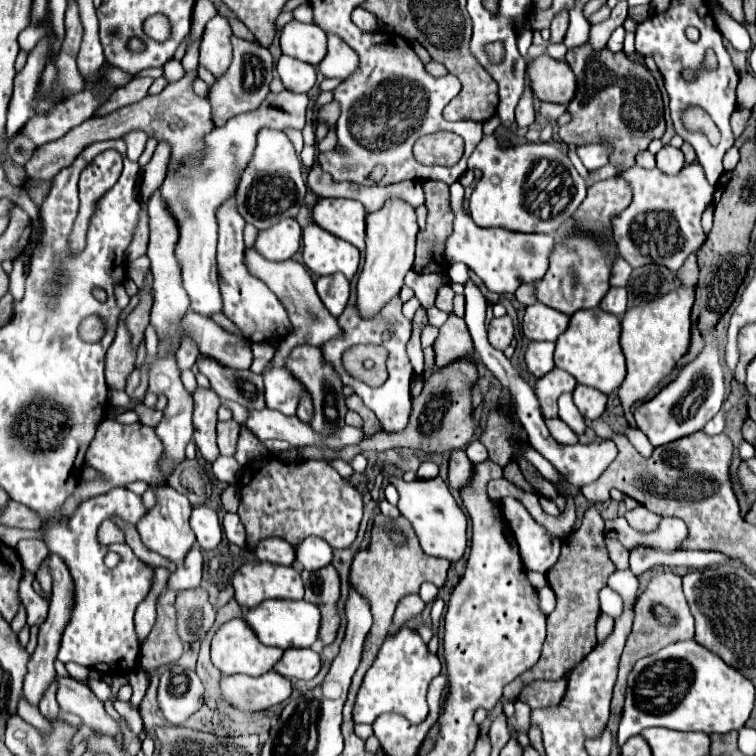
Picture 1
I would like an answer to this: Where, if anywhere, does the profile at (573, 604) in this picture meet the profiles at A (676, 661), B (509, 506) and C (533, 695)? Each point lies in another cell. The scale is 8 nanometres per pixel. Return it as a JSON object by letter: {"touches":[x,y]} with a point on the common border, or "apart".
{"A":"apart","B":{"touches":[552,565]},"C":{"touches":[538,680]}}

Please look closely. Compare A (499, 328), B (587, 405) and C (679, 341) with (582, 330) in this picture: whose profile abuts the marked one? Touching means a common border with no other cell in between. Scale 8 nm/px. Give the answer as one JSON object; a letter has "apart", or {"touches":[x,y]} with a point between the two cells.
{"A":"apart","B":{"touches":[593,387]},"C":{"touches":[623,355]}}

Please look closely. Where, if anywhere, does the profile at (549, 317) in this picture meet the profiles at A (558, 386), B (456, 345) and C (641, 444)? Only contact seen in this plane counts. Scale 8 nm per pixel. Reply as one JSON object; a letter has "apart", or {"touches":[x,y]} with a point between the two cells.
{"A":"apart","B":"apart","C":"apart"}

